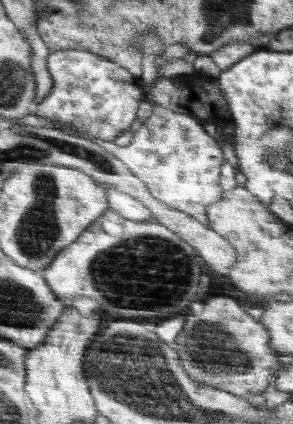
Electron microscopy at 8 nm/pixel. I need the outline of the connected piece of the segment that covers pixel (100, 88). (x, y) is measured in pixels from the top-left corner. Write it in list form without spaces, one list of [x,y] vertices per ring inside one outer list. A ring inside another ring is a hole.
[[[75,49],[52,51],[48,71],[54,85],[50,94],[33,109],[39,117],[70,124],[73,130],[85,136],[107,142],[113,142],[123,131],[130,130],[138,107],[145,99],[140,77],[94,52]]]

